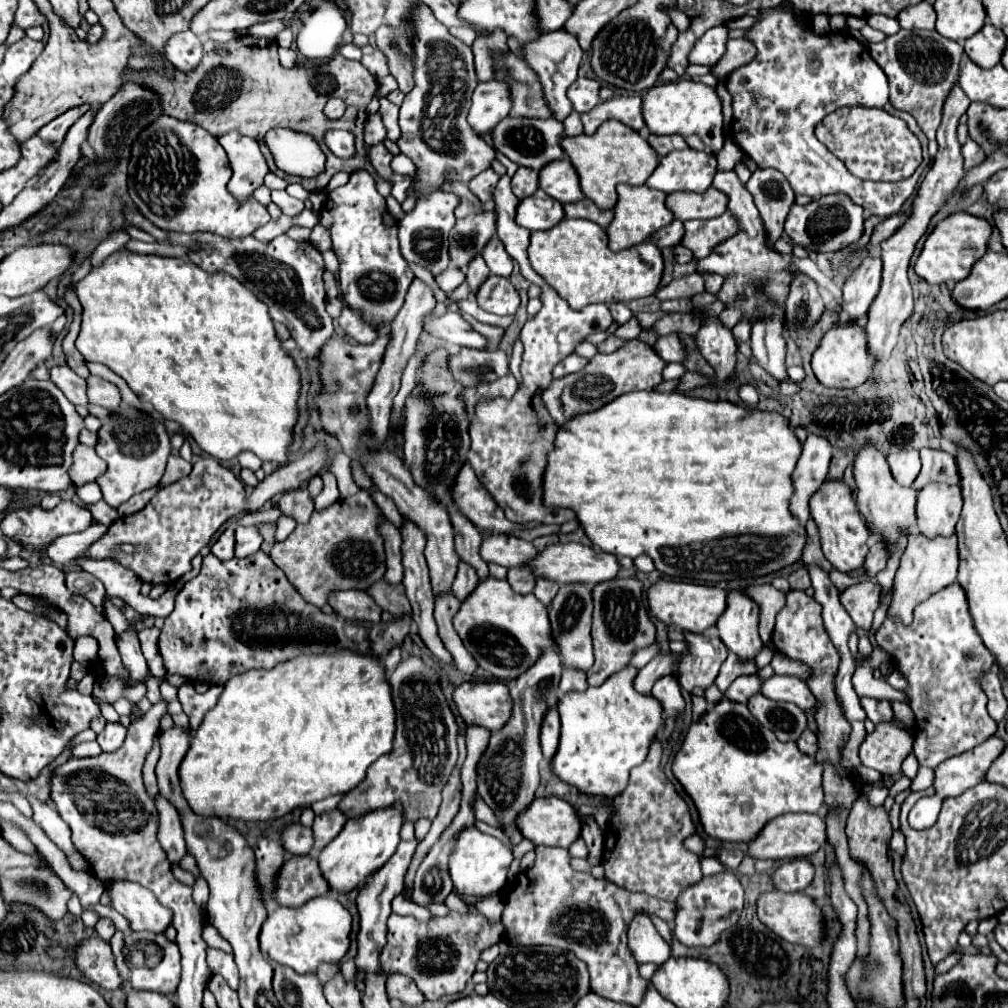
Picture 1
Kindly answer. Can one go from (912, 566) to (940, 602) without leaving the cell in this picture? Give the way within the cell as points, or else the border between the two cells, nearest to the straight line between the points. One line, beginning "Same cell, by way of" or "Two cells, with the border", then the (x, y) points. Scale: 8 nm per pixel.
Two cells, with the border (888, 616), (900, 620), (902, 624), (910, 625), (913, 611), (921, 601), (934, 595), (941, 589), (947, 588), (951, 583), (956, 582)

